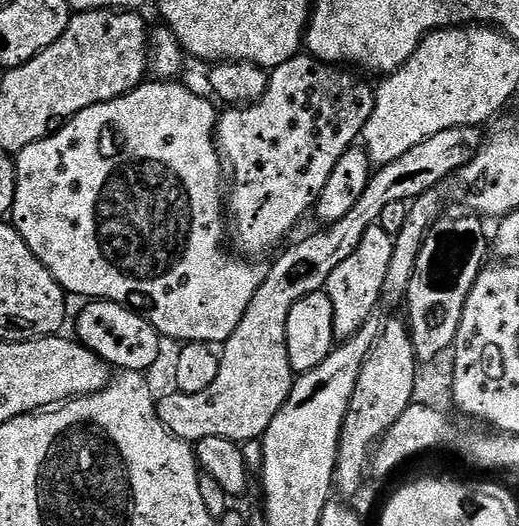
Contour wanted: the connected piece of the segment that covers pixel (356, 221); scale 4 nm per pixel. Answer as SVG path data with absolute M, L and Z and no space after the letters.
M476 125L451 127L423 139L419 147L411 147L407 155L399 155L395 163L380 166L369 178L367 191L351 207L343 219L328 226L326 233L313 233L293 245L277 262L268 266L263 287L255 291L251 307L243 315L239 327L223 343L220 350L219 375L199 395L187 395L170 391L166 397L157 397L157 417L179 439L196 443L203 439L227 439L238 443L256 442L264 437L271 419L279 415L287 395L291 391L295 374L287 355L287 315L299 299L312 293L320 293L327 279L343 259L348 259L359 247L359 239L372 225L380 222L383 207L396 201L412 202L419 195L431 191L443 179L459 171L477 154L483 144L482 130Z

